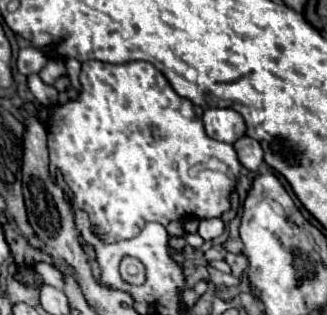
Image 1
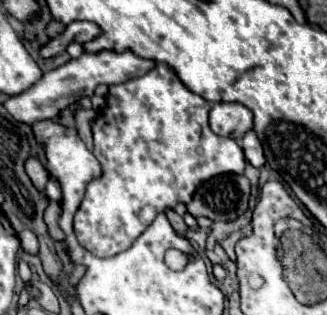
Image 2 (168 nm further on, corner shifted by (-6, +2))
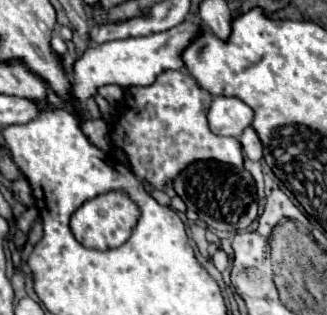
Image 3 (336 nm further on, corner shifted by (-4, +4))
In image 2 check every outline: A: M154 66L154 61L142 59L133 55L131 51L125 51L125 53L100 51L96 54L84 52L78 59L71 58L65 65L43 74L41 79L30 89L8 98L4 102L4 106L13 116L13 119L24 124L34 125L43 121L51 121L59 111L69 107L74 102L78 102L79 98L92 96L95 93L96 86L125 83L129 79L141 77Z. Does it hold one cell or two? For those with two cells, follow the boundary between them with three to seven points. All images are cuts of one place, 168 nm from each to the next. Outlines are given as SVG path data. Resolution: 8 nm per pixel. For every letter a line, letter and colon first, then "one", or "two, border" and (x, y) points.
A: one

